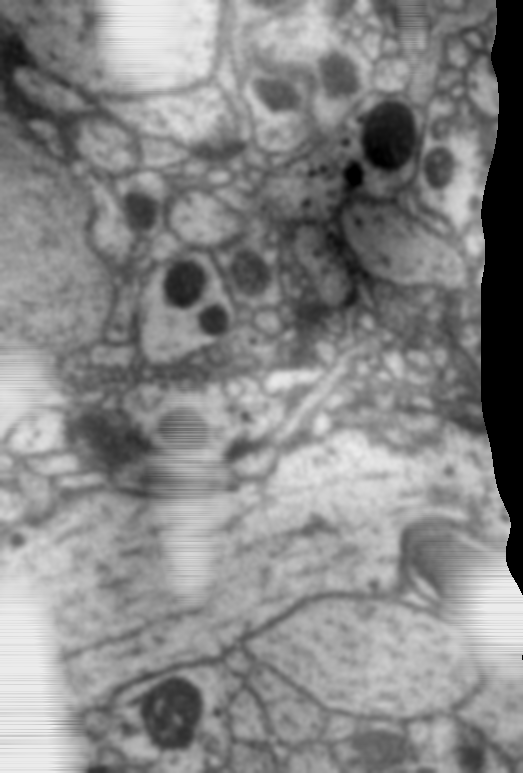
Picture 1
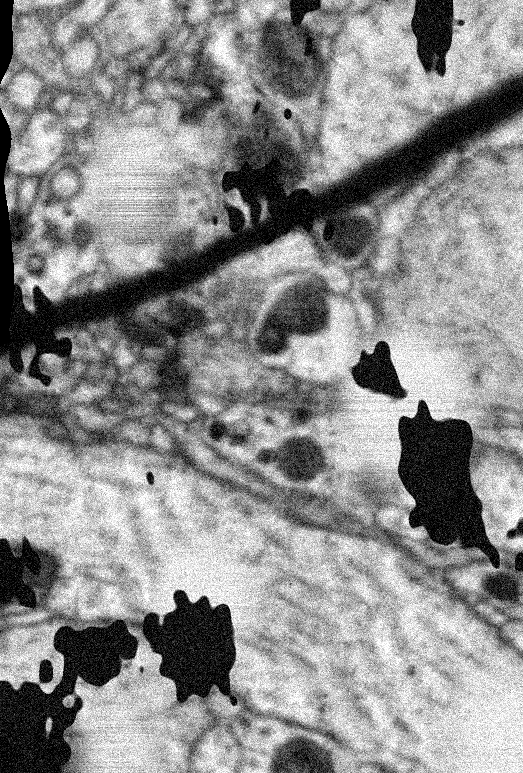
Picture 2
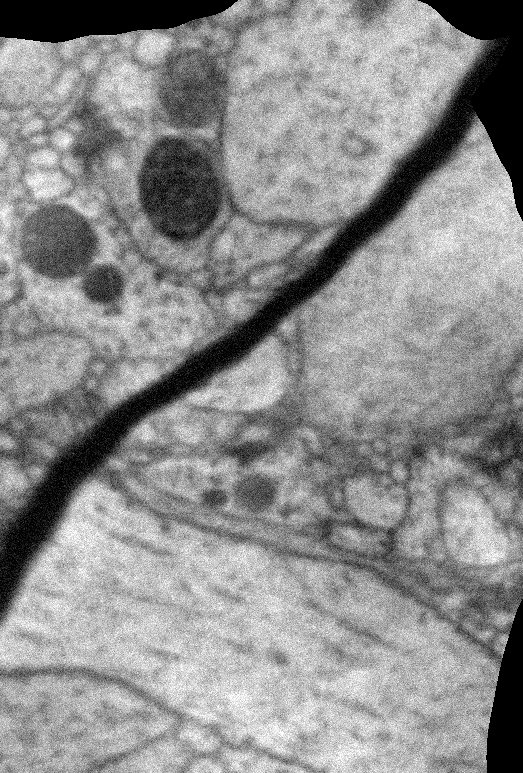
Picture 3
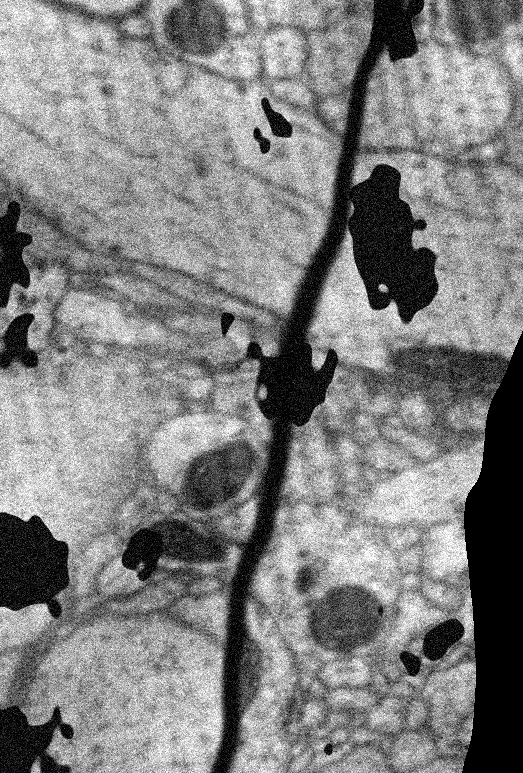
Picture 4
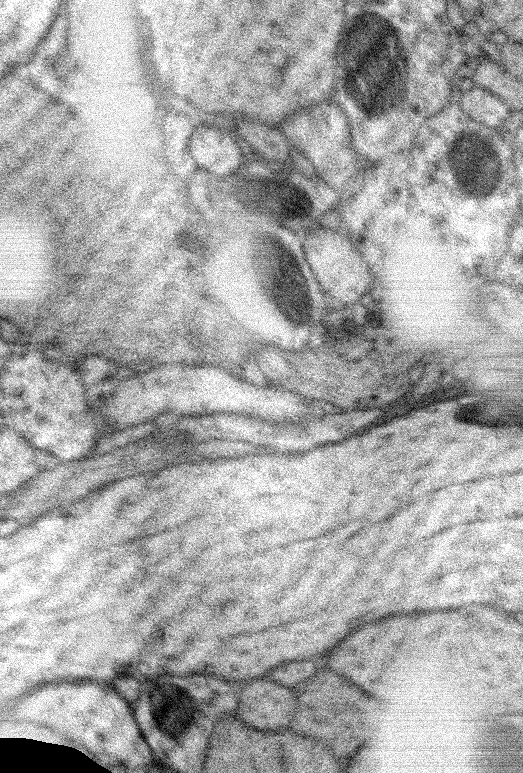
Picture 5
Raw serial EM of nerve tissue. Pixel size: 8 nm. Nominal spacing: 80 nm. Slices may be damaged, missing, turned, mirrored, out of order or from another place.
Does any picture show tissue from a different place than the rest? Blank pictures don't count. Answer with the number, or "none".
none

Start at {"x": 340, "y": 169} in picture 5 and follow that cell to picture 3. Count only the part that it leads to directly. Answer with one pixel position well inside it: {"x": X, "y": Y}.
{"x": 244, "y": 244}

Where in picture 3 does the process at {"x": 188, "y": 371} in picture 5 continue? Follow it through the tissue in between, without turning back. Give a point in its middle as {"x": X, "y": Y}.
{"x": 373, "y": 499}

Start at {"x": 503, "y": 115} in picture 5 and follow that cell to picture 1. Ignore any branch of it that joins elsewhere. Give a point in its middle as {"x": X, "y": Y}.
{"x": 392, "y": 75}

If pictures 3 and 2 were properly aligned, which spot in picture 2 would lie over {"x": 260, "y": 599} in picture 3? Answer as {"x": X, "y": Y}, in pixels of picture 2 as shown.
{"x": 295, "y": 567}

